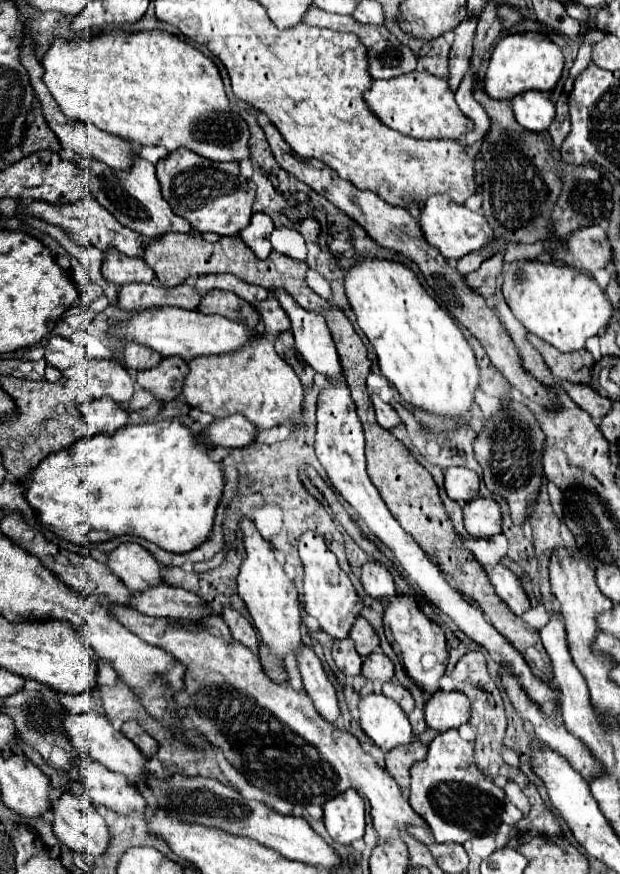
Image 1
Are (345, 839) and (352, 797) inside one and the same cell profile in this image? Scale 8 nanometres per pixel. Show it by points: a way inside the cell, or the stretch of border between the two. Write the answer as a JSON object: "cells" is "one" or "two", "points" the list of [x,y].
{"cells":"one","points":[[352,817]]}

